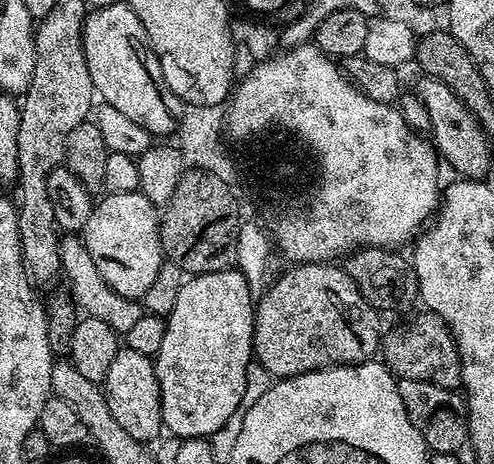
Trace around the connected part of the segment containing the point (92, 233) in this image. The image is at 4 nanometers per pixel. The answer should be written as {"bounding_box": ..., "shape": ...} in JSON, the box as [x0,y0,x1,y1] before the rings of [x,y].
{"bounding_box":[83,192,163,300],"shape":[[[140,192],[135,194],[104,195],[105,199],[94,205],[91,216],[83,231],[83,241],[87,252],[91,252],[91,260],[95,260],[95,268],[99,268],[99,276],[119,296],[127,296],[138,300],[144,299],[147,288],[155,281],[155,272],[159,272],[163,255],[161,253],[161,227],[159,225],[159,210]]]}

